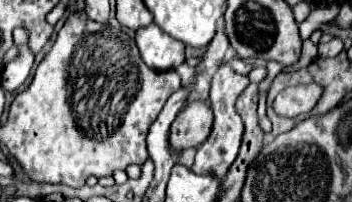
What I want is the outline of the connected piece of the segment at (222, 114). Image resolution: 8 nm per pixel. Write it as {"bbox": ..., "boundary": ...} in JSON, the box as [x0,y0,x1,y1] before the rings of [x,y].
{"bbox":[191,66,249,178],"boundary":[[[221,66],[211,82],[211,94],[209,94],[209,102],[215,114],[215,122],[213,122],[213,130],[209,134],[209,138],[197,148],[197,156],[195,162],[191,166],[191,170],[195,174],[215,174],[219,178],[223,178],[229,170],[229,166],[233,164],[233,160],[237,158],[239,152],[239,144],[241,144],[241,136],[243,136],[243,122],[241,116],[235,110],[235,100],[239,98],[239,94],[249,86],[249,78],[237,74],[231,66]]]}

